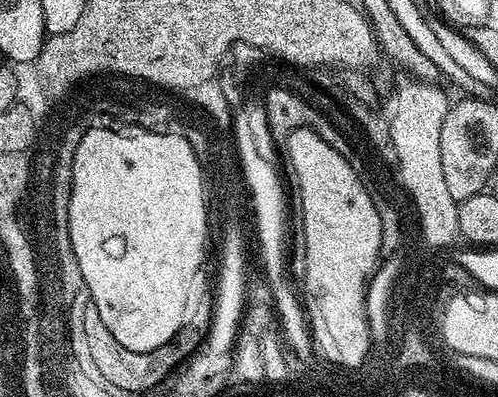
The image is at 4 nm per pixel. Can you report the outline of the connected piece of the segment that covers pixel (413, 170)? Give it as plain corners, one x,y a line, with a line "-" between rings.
406,77
403,80
397,84
397,90
392,96
394,116
388,119
398,172
405,176
407,186
418,200
426,236
434,239
434,243
446,243
453,234
454,209
459,204
459,200
454,199
452,193
448,193
444,168
440,162
440,125
444,125
448,98
437,87
437,82
415,77

